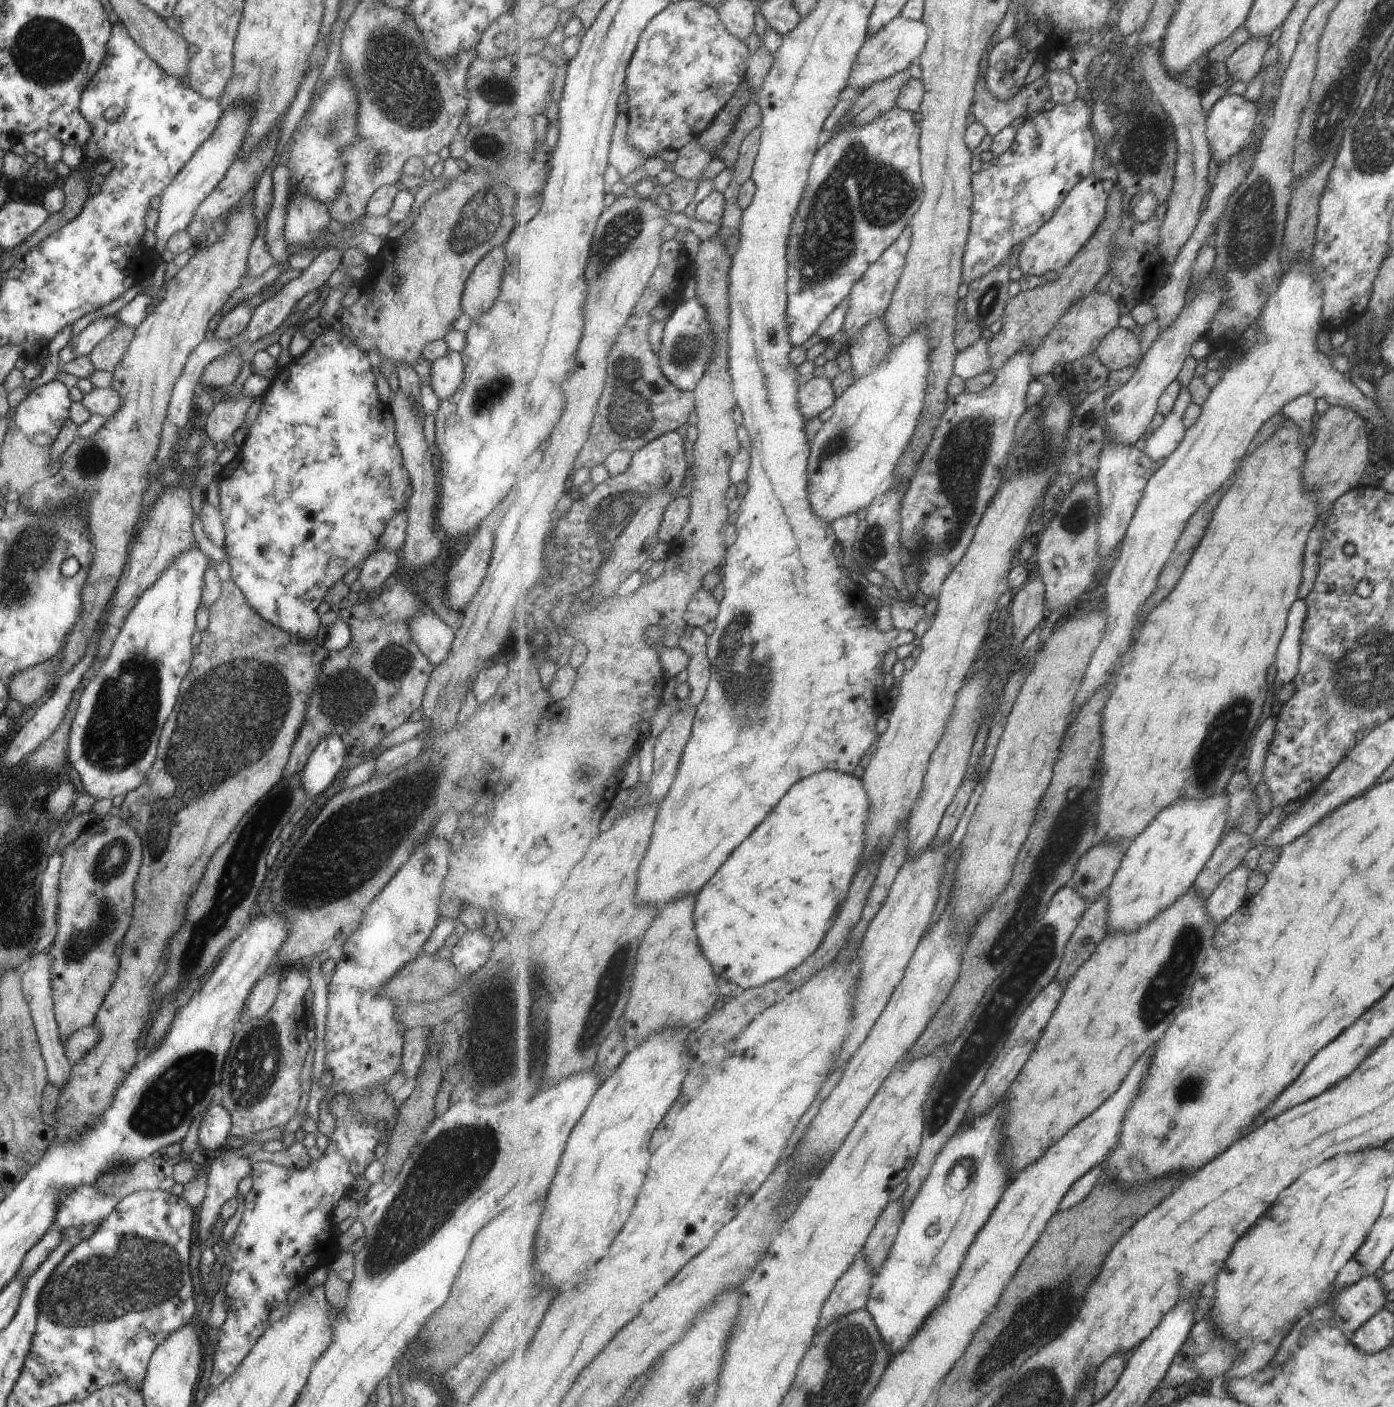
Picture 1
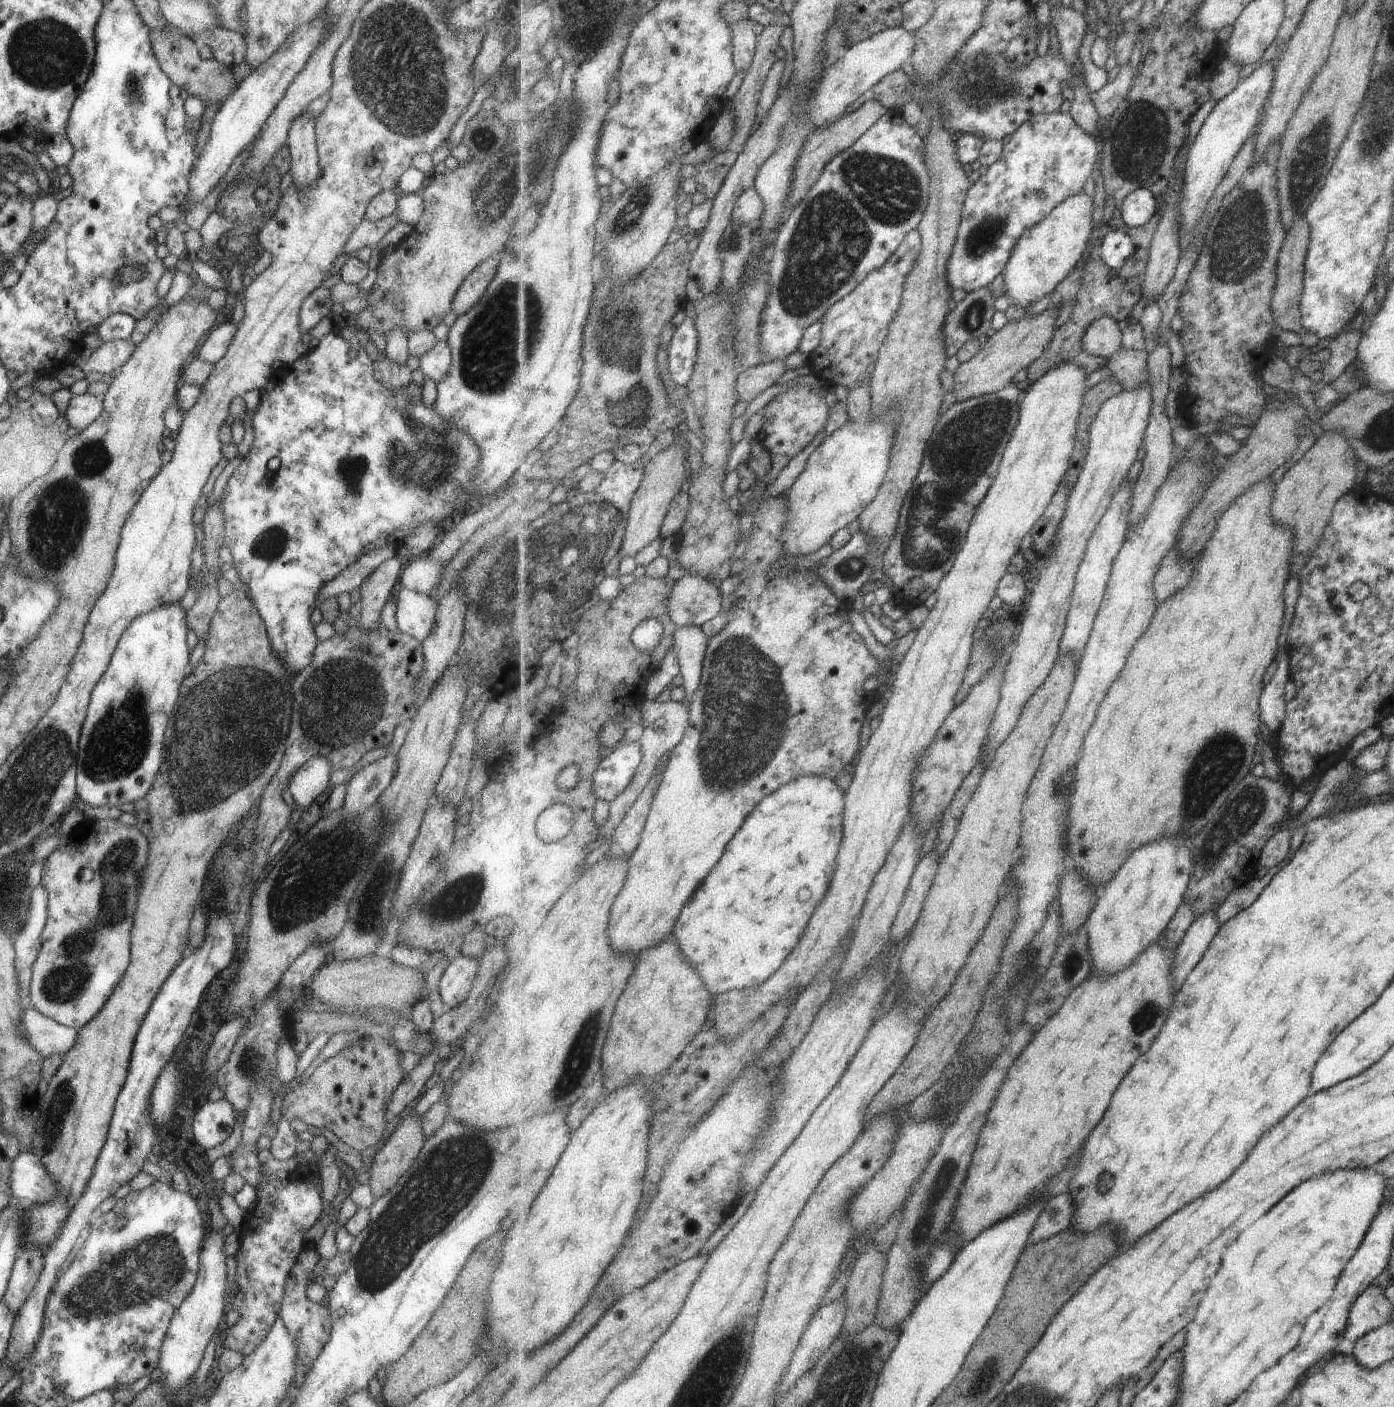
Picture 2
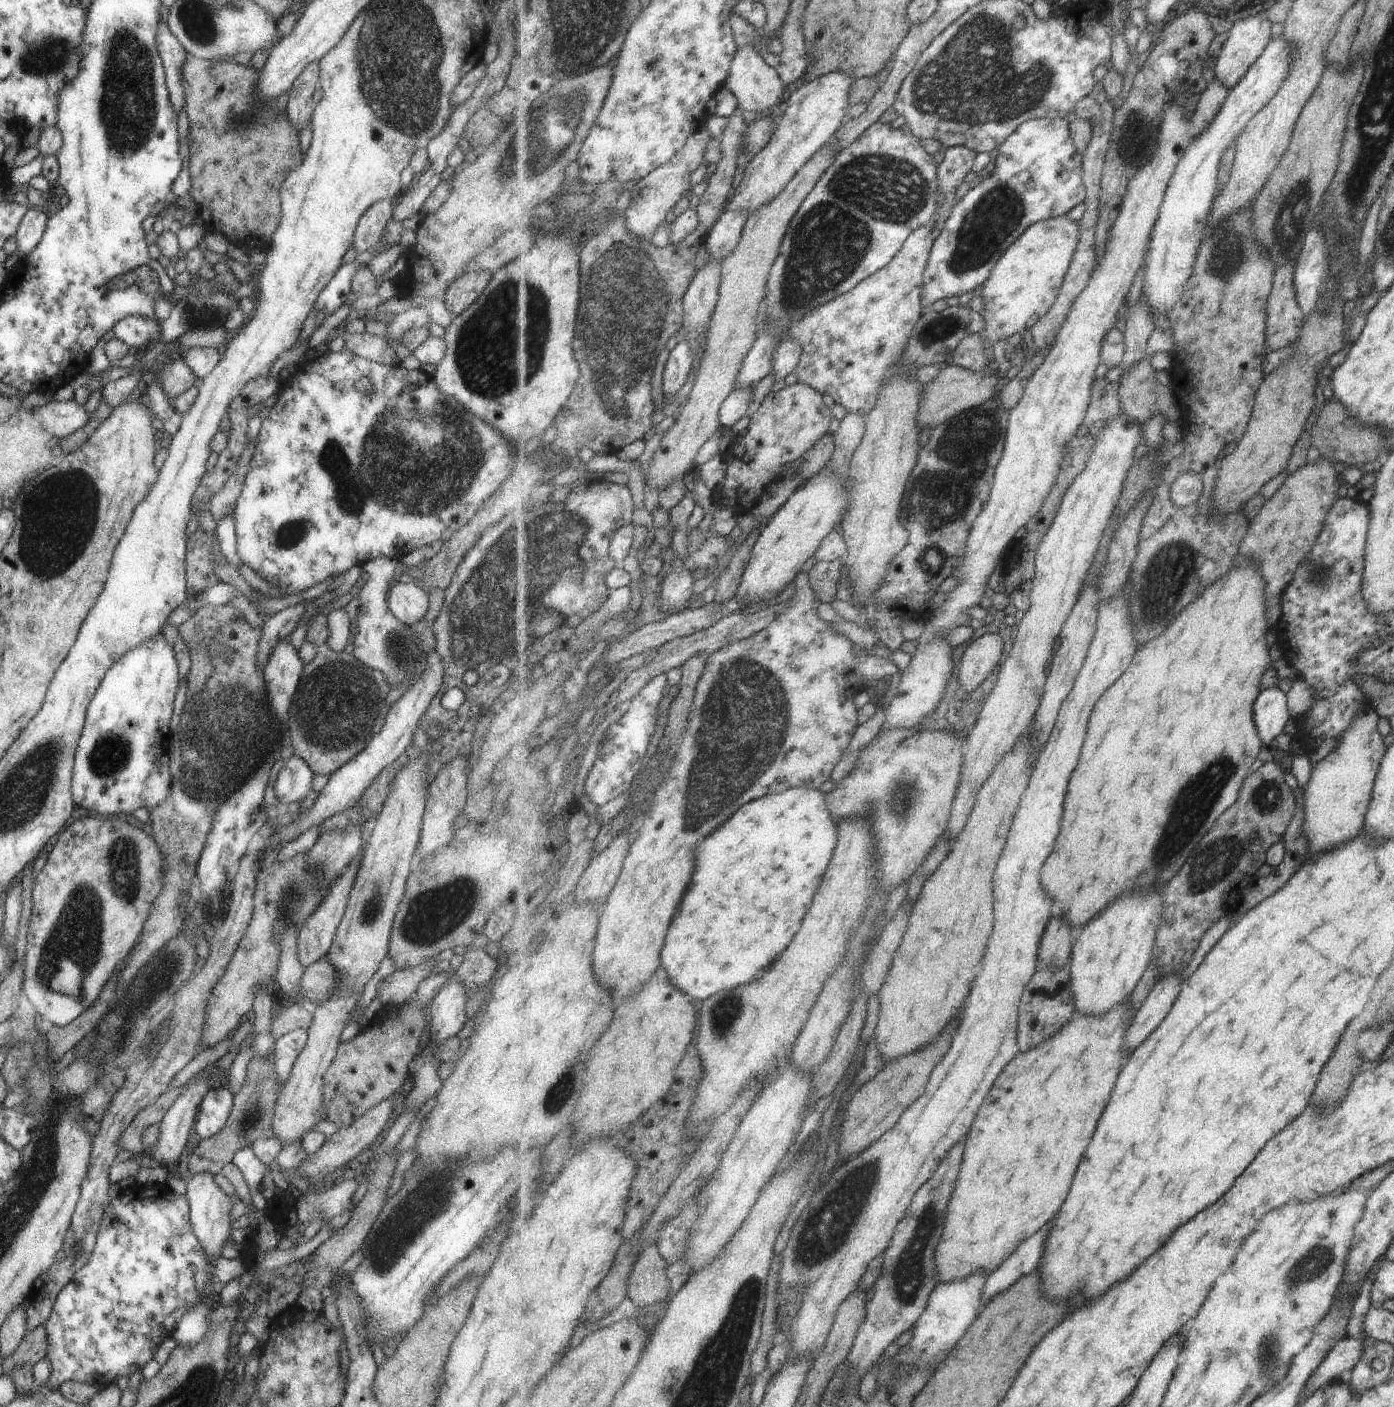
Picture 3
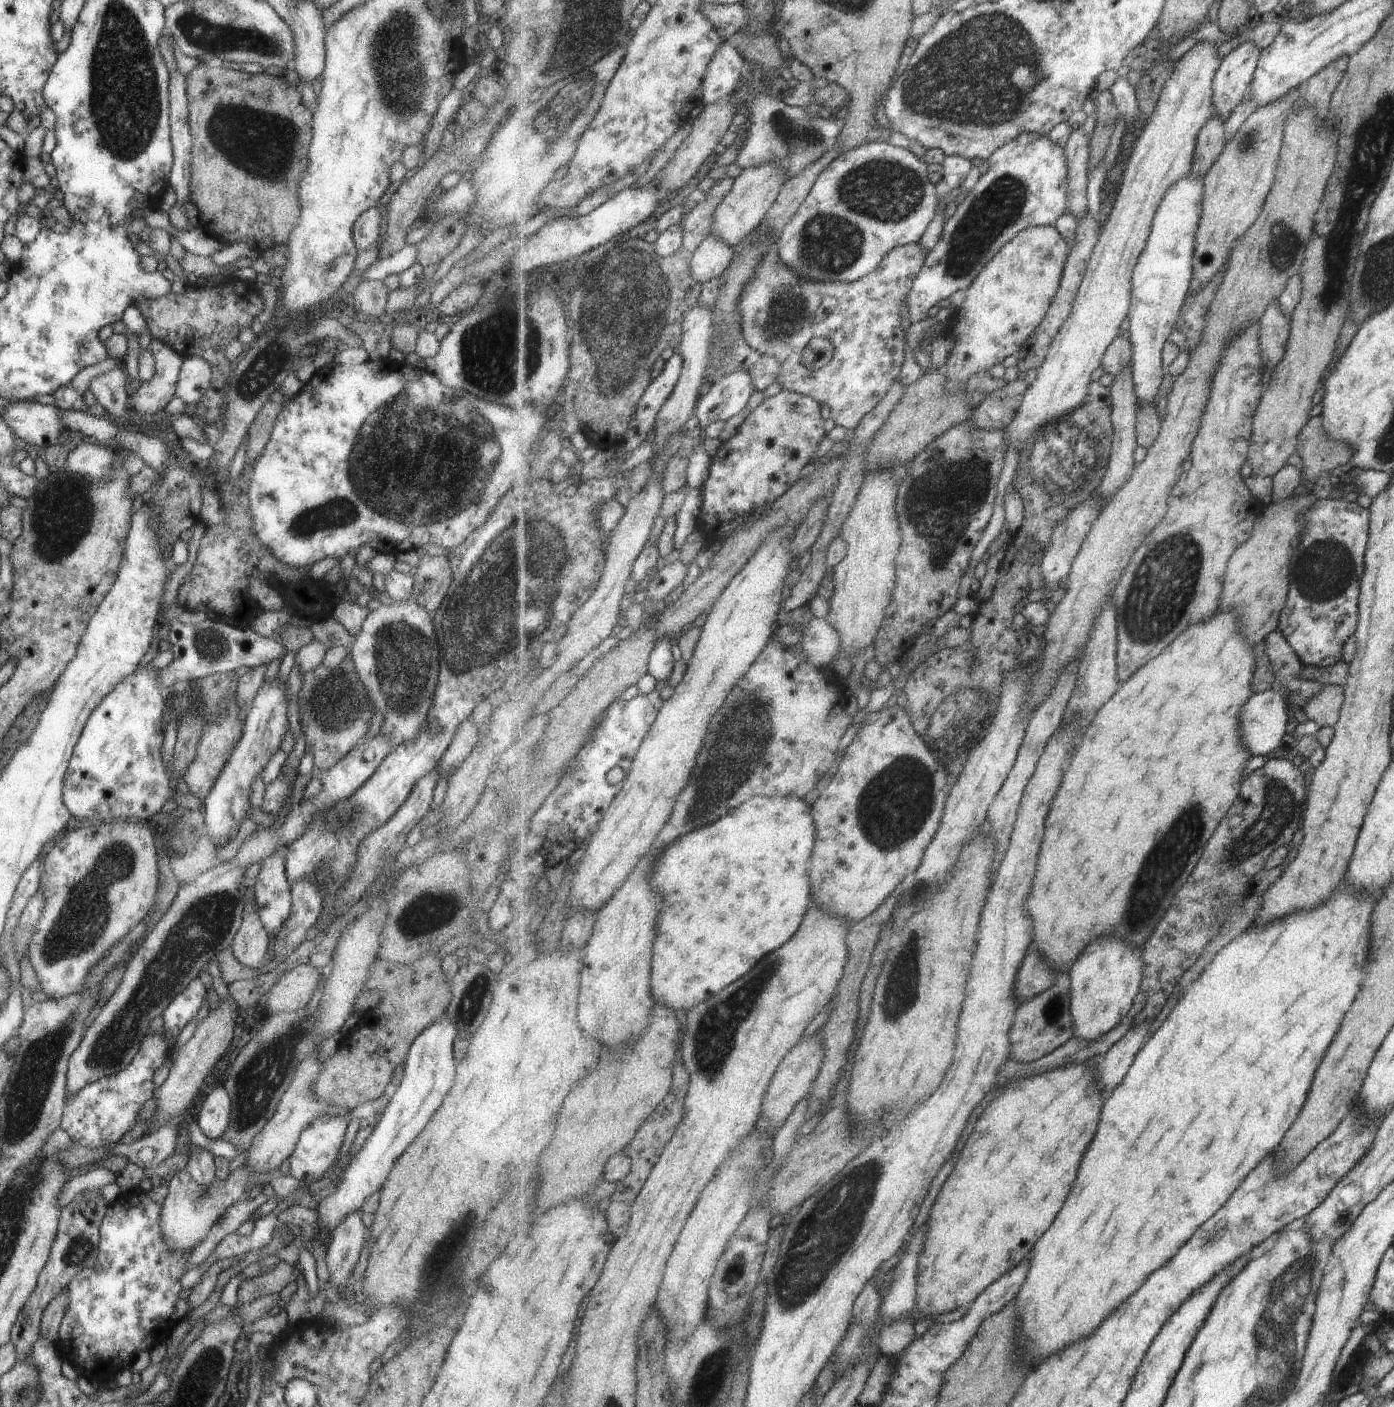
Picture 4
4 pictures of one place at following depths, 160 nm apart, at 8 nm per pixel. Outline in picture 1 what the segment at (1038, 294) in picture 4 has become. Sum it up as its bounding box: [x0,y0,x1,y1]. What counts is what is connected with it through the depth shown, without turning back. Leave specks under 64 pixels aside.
[1018,175,1110,278]

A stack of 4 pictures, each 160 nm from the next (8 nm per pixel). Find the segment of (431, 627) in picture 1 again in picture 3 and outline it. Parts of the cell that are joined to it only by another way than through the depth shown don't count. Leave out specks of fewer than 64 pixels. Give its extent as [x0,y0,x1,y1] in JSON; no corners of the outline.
[386,581,427,625]

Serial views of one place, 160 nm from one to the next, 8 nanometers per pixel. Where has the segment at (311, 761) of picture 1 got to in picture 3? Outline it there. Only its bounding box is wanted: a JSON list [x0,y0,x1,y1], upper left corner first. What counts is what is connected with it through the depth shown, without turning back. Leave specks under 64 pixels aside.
[273,755,313,808]

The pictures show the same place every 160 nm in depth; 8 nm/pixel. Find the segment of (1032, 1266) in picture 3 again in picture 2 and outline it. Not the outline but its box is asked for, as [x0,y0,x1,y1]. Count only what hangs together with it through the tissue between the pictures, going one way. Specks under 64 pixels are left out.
[1027,1192,1075,1247]

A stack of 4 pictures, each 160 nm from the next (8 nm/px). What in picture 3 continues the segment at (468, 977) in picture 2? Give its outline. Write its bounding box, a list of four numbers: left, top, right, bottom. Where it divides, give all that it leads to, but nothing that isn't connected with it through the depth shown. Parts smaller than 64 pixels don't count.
[428,974,466,1045]

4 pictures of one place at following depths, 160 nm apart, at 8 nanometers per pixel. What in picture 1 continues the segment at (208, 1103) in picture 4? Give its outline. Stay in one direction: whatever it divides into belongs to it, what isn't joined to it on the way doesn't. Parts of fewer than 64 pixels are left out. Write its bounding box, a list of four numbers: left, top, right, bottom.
[198,1105,230,1150]

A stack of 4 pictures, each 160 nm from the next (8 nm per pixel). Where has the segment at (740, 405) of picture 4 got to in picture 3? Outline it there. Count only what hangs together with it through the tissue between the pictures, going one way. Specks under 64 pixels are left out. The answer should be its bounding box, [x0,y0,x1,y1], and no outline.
[735,121,939,389]

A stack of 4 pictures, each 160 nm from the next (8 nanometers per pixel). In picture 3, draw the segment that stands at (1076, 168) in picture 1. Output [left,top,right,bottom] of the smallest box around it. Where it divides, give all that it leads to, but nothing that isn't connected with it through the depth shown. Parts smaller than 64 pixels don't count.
[921,119,1085,311]

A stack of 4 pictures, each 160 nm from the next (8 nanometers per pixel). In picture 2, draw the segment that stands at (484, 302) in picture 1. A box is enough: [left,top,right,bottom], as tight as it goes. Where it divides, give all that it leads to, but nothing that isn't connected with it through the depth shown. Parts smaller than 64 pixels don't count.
[448,257,498,317]

